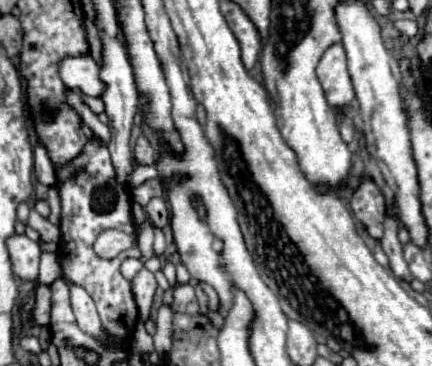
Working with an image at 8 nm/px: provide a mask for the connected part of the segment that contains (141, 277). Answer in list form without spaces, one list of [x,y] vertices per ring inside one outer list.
[[[142,268],[136,278],[132,280],[132,292],[140,310],[140,320],[144,322],[150,316],[150,308],[152,308],[152,298],[156,292],[156,280],[154,274],[148,268]]]

